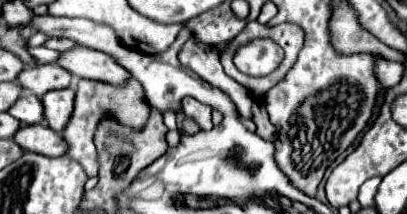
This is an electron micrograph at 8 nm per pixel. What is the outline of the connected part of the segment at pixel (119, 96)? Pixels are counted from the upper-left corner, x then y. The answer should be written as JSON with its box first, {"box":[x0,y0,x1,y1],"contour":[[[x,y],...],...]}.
{"box":[61,78,149,178],"contour":[[[131,78],[125,88],[113,88],[109,84],[93,82],[93,80],[79,80],[71,120],[67,122],[67,128],[63,128],[63,132],[61,132],[61,136],[63,136],[63,140],[67,144],[65,154],[69,158],[73,158],[75,162],[79,162],[89,178],[97,176],[99,166],[97,166],[97,154],[95,154],[95,144],[93,144],[93,132],[95,132],[95,126],[97,126],[101,114],[109,114],[111,118],[115,118],[117,122],[121,122],[125,126],[143,128],[147,118],[149,118],[147,108],[149,106],[147,106],[147,100],[145,100],[145,92],[143,92],[141,84],[135,78]]]}

